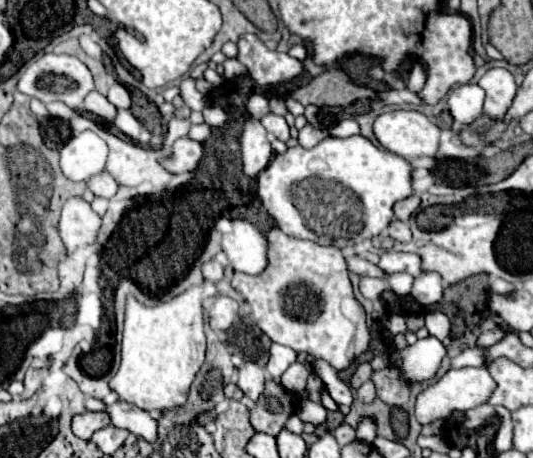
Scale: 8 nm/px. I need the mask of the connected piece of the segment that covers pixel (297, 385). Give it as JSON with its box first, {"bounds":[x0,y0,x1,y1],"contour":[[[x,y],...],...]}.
{"bounds":[281,363,310,392],"contour":[[[293,363],[283,373],[281,384],[289,391],[300,392],[305,389],[309,374],[310,372],[301,363]]]}

